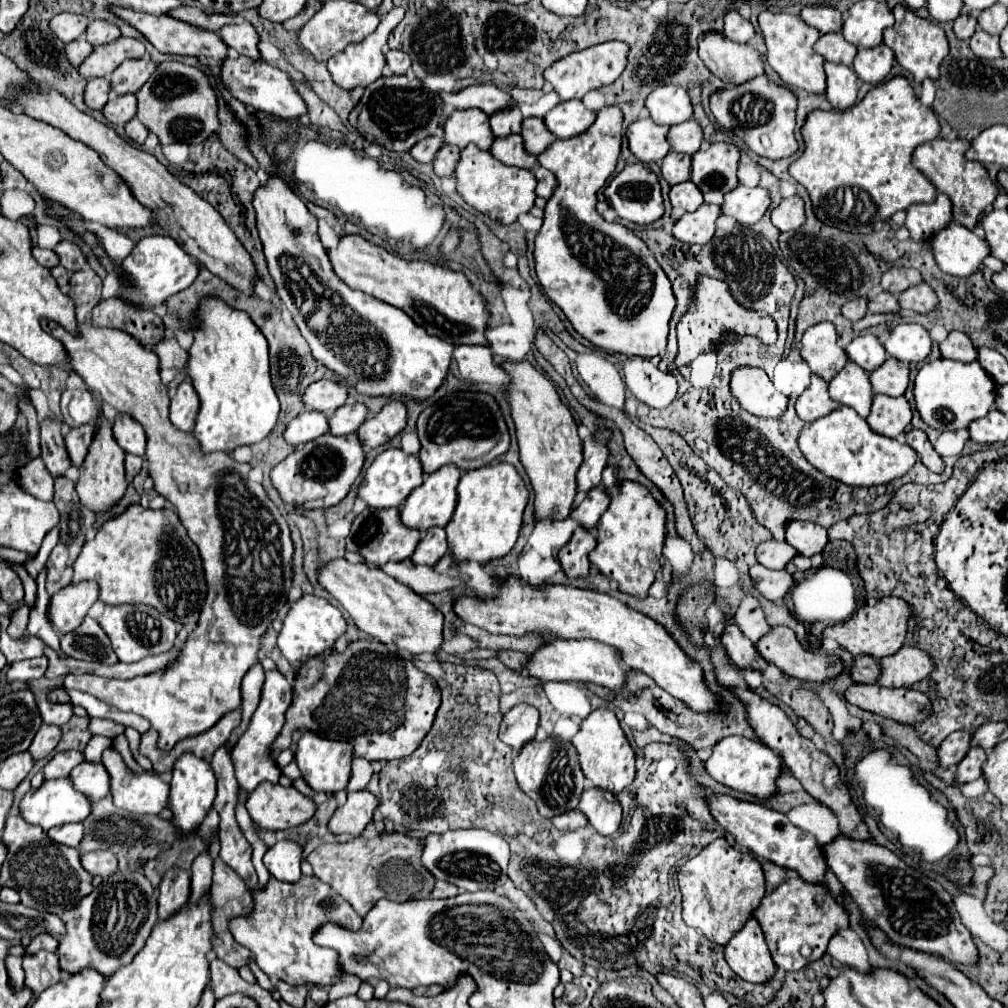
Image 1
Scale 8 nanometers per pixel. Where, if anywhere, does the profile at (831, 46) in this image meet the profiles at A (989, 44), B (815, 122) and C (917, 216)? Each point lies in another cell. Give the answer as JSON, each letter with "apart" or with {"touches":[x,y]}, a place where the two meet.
{"A":"apart","B":"apart","C":"apart"}

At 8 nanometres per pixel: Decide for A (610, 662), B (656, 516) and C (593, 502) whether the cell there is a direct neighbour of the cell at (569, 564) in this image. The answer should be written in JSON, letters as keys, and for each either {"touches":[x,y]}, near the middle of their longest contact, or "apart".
{"A":"apart","B":{"touches":[592,549]},"C":{"touches":[587,528]}}

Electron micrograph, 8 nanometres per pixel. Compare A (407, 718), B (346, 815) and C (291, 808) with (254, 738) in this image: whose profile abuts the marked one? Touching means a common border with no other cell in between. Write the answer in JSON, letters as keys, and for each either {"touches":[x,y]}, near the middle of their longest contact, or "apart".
{"A":{"touches":[284,719]},"B":"apart","C":{"touches":[263,782]}}

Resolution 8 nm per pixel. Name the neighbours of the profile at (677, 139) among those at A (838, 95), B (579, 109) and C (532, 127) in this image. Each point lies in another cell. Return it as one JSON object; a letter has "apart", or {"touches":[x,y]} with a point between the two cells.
{"A":"apart","B":"apart","C":"apart"}

